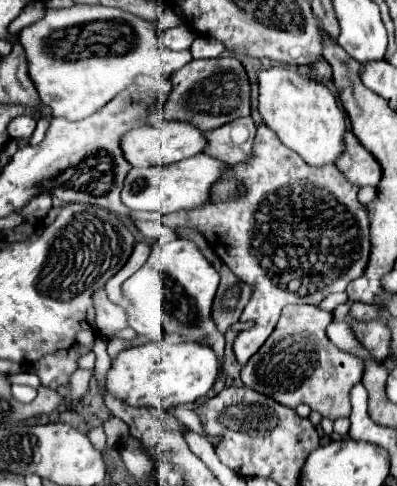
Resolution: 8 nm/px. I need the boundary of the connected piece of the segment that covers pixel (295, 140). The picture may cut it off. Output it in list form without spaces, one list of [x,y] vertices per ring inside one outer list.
[[[270,66],[258,72],[258,112],[278,138],[296,150],[310,166],[334,164],[342,152],[346,132],[346,114],[338,106],[330,88],[308,74],[300,74],[294,66]]]

